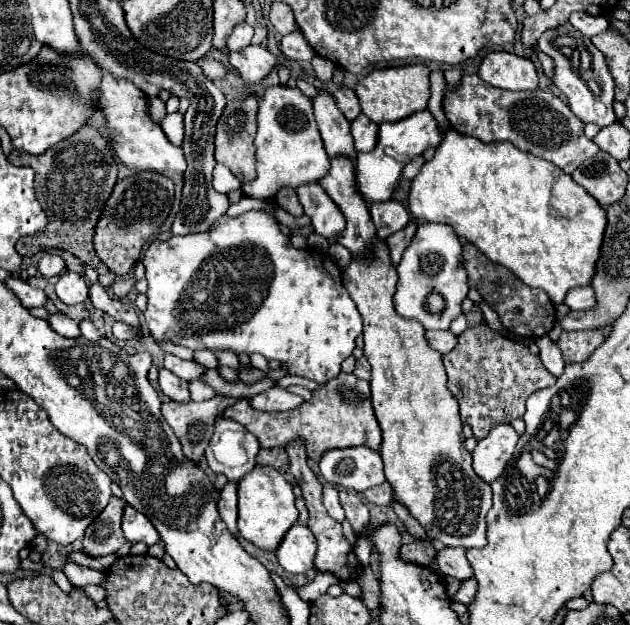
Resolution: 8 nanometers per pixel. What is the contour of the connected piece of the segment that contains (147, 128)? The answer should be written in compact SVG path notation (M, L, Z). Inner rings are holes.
M102 70L102 74L104 74L104 80L100 84L98 106L108 118L108 134L114 140L114 146L116 146L114 154L128 168L152 170L152 172L166 172L166 170L184 172L186 170L186 160L184 160L182 148L170 144L166 134L162 132L160 124L156 124L148 118L146 96L132 82L116 80L106 70Z

